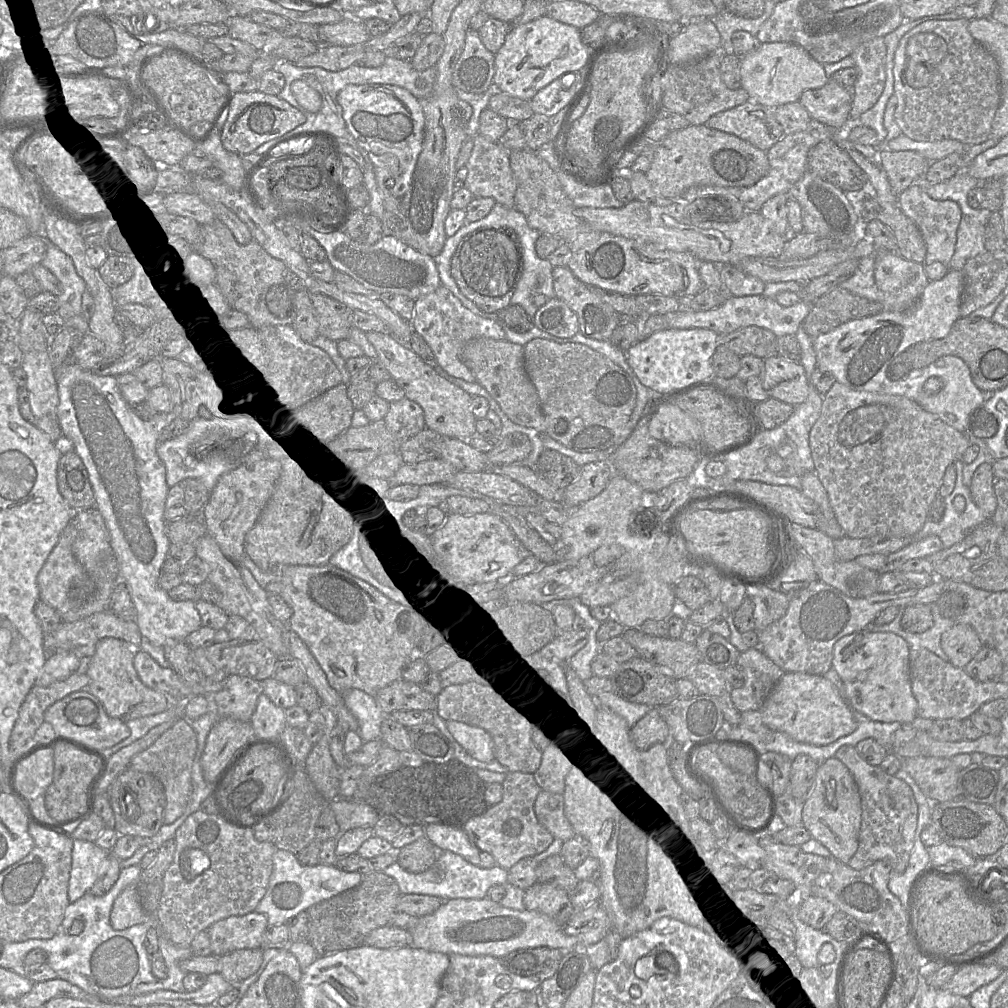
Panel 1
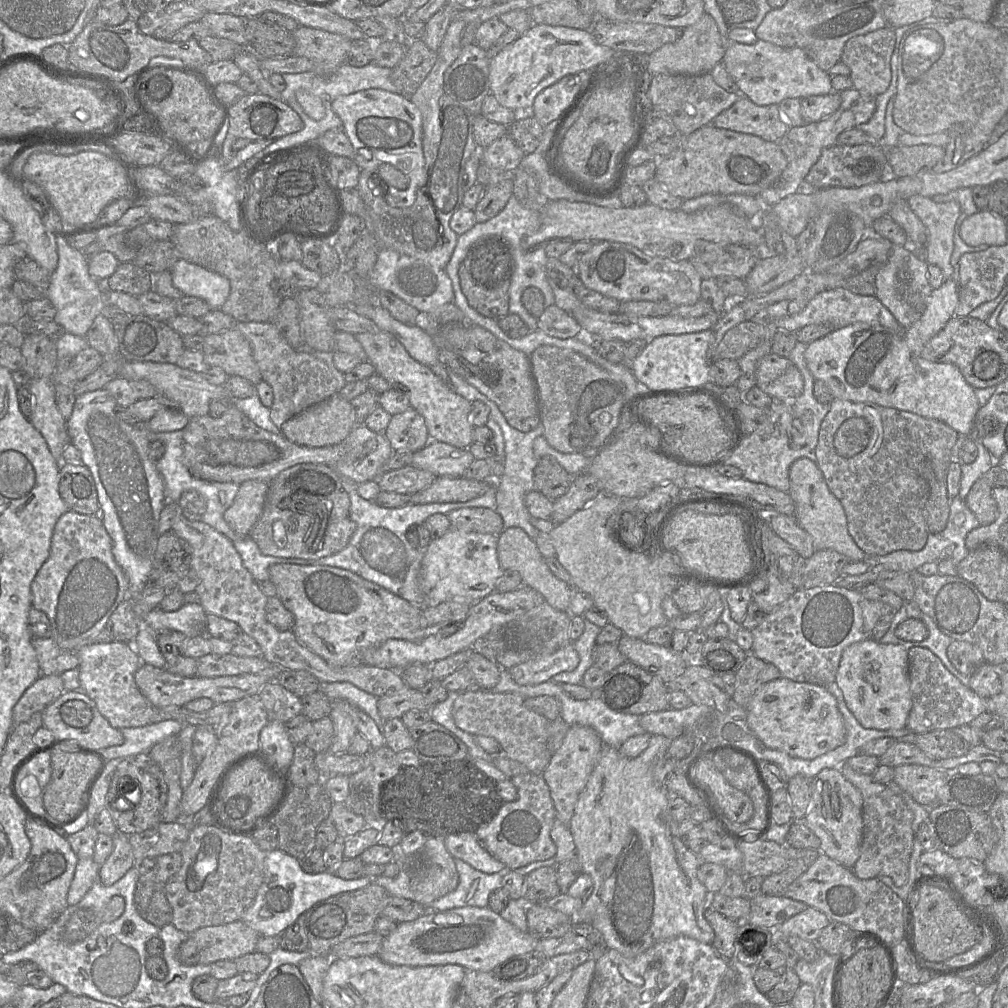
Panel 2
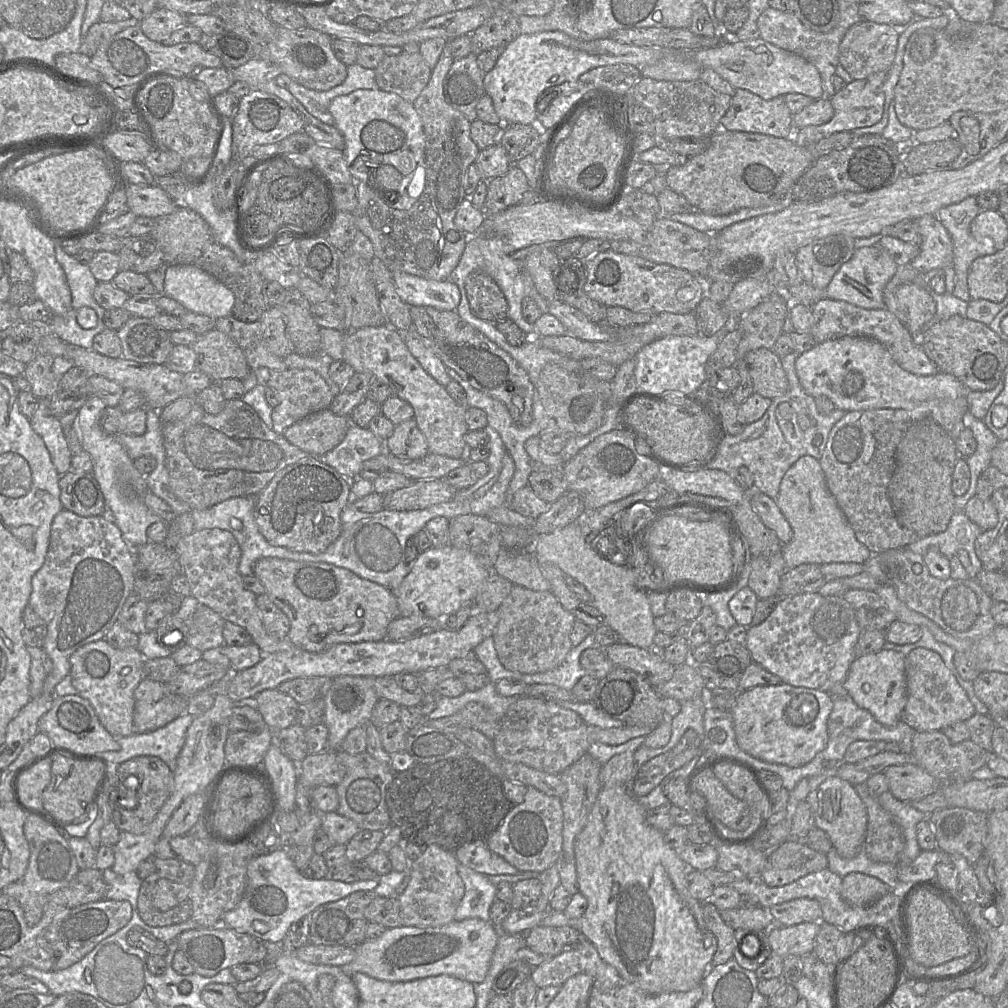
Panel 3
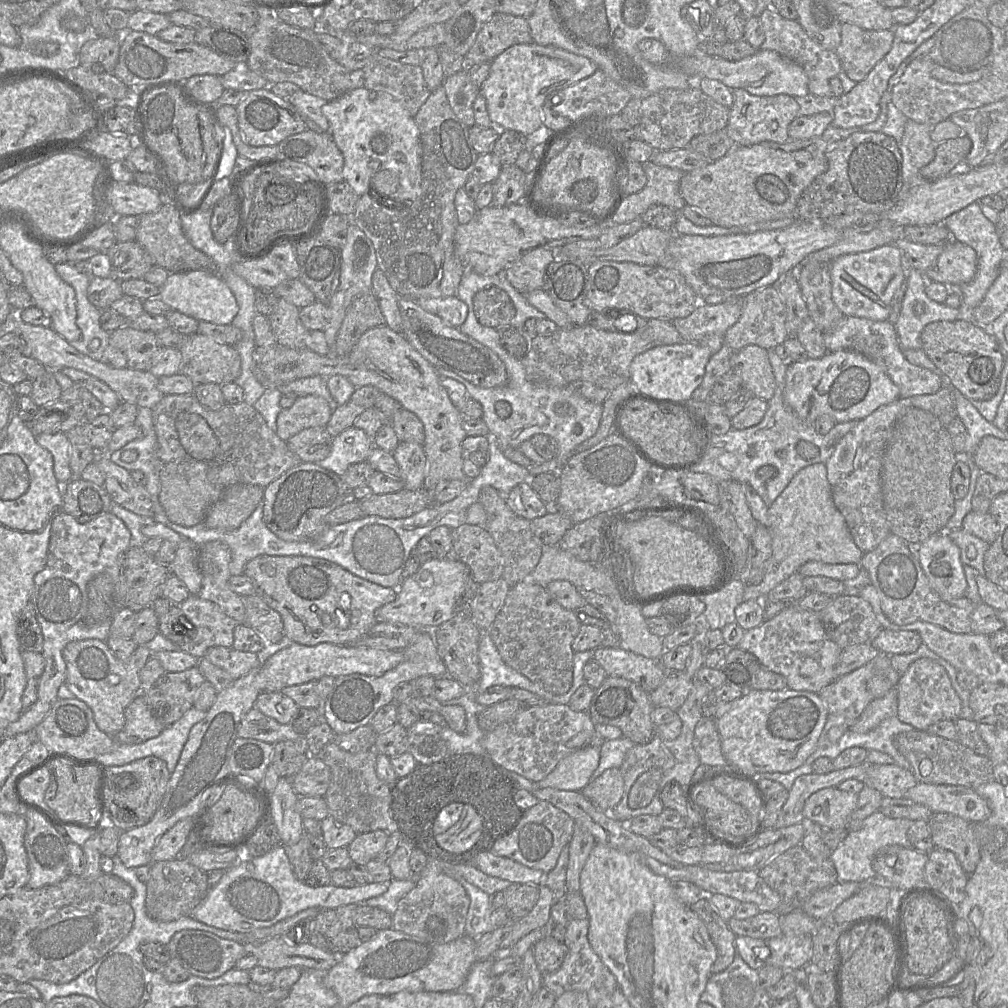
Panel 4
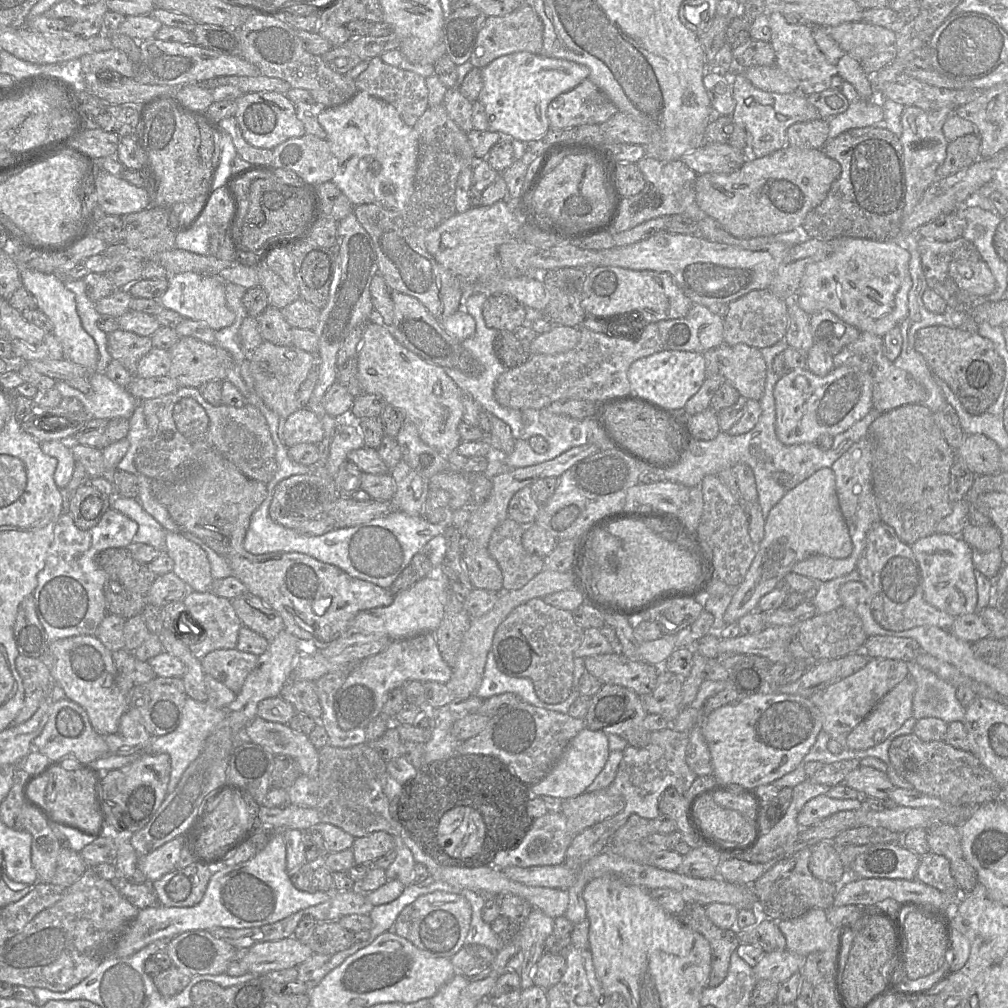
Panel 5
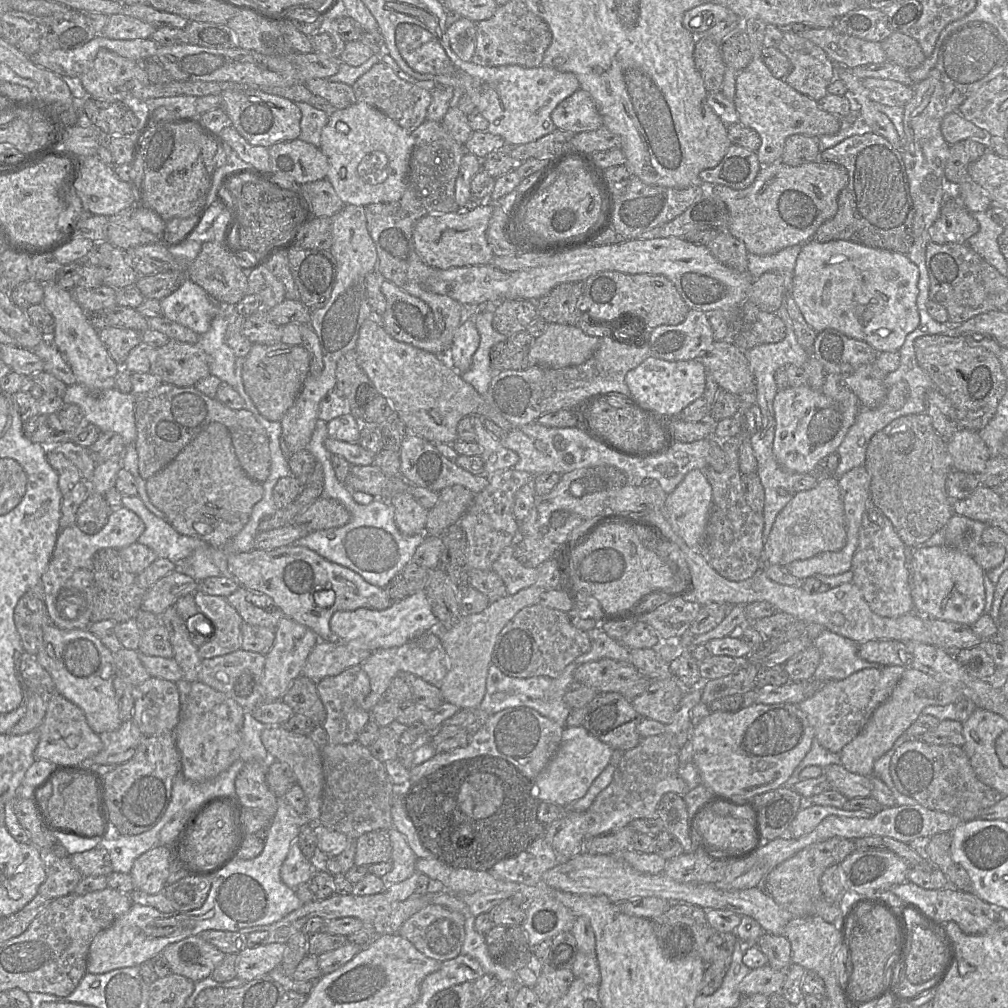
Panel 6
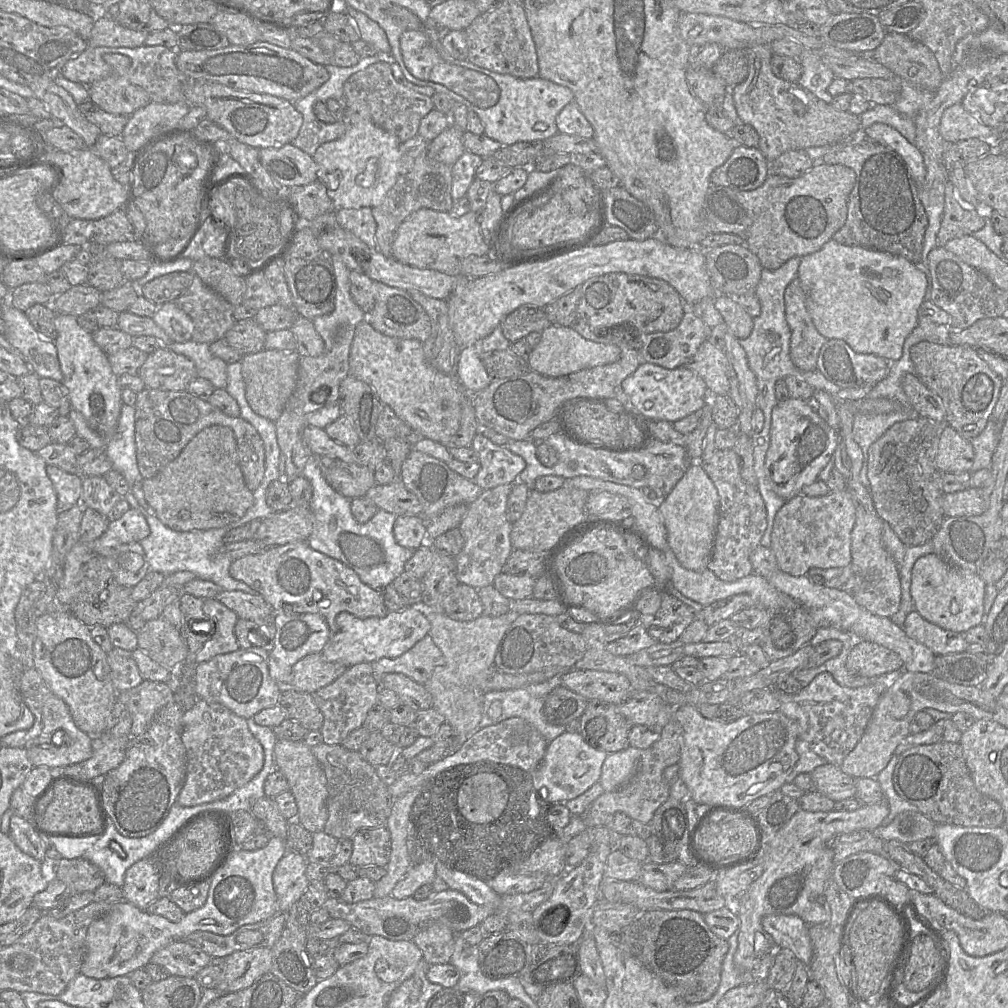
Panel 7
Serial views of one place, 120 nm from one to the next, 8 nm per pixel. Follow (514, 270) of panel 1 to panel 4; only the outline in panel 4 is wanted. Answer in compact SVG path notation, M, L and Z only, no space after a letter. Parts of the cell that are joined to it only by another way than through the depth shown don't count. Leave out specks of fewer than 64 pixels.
M496 286L478 291L473 297L473 309L481 325L495 329L511 325L516 314L509 295Z

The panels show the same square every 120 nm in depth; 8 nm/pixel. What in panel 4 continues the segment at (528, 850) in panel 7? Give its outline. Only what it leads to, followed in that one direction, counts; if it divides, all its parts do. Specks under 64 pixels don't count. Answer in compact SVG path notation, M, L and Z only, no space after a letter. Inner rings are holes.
M449 754L433 764L417 764L409 775L399 778L392 786L391 814L402 836L402 843L418 848L428 858L451 864L470 864L474 857L490 851L496 840L506 837L523 817L523 811L515 804L516 781L502 772L487 754ZM451 803L469 804L482 817L483 833L467 852L452 854L442 849L433 834L433 824L439 812Z

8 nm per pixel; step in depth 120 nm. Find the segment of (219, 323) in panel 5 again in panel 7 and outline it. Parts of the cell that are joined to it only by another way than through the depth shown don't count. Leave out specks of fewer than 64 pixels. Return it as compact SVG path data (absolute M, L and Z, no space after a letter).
M174 302L158 306L152 319L164 330L171 342L184 343L191 340L194 330L193 322Z

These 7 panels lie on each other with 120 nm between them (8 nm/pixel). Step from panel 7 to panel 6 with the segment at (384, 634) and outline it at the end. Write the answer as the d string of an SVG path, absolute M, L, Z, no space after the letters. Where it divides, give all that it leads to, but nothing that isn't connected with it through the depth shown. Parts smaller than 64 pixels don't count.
M422 590L400 601L392 602L384 610L359 608L354 611L336 612L330 619L330 629L339 642L374 652L401 646L424 633L440 628L438 628L437 618L432 613L425 590Z

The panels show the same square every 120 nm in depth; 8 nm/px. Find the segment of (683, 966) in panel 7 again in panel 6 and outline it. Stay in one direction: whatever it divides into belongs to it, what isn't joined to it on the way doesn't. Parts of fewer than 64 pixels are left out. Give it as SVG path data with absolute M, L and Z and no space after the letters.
M672 903L668 911L650 919L653 931L664 954L672 960L699 957L704 962L704 977L700 994L712 995L716 992L728 971L732 953L738 938L735 932L720 932L710 926L705 910L688 903Z

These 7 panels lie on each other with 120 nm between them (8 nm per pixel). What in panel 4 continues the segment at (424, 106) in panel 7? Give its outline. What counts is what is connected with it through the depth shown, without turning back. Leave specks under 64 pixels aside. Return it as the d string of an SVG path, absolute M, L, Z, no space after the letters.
M378 51L373 53L371 61L363 71L365 88L390 94L412 117L416 116L431 93L424 80L421 66L385 58Z

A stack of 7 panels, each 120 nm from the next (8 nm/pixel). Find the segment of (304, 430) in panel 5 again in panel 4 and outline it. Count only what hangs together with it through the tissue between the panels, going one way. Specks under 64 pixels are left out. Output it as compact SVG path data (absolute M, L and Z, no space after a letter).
M308 395L297 397L290 408L282 409L279 413L276 422L276 435L287 443L292 436L298 434L302 430L314 427L326 427L332 414L331 405L335 405L334 402L329 403L319 396Z

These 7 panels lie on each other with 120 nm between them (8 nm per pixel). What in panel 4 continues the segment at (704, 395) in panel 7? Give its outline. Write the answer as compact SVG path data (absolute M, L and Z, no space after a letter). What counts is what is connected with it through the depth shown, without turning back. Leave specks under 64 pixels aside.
M681 341L657 346L634 357L629 368L630 381L637 392L660 400L686 404L703 381L706 364L711 356L709 348L699 342Z

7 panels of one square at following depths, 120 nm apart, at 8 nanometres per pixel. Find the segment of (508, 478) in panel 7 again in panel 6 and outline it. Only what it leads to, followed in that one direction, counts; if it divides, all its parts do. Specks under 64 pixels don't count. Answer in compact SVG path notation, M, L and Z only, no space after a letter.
M480 416L472 417L472 424L476 433L476 443L482 447L482 459L485 465L485 475L490 476L496 471L512 469L519 461L516 452L507 449L502 442L492 436L484 427L484 419Z

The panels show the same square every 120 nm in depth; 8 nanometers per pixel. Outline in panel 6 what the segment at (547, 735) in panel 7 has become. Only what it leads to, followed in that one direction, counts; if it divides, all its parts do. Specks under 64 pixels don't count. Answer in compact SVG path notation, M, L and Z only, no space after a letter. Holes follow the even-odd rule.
M576 662L570 663L556 678L547 676L516 678L505 675L494 664L491 664L486 679L486 692L479 708L491 716L507 708L525 706L536 710L541 715L565 728L567 727L567 717L572 709L565 703L563 698L568 686L575 681L574 671L577 667ZM498 692L506 693L506 697L500 702L492 701L492 695Z

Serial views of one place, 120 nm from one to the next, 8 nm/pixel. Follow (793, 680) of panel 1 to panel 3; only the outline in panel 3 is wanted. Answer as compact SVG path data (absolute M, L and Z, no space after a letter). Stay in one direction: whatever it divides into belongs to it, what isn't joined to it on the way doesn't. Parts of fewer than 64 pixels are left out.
M780 683L740 692L730 709L736 742L747 754L768 763L800 767L809 763L828 741L828 719L833 709L828 692Z

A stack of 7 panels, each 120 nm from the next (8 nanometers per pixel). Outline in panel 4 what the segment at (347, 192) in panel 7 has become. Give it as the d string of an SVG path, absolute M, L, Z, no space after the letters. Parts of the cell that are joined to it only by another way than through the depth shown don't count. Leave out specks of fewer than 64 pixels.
M362 87L362 88L356 88L356 89L353 89L347 93L345 93L344 95L342 95L341 97L333 100L333 101L329 101L327 102L323 107L322 107L322 113L323 115L327 118L328 122L329 122L329 135L332 137L332 139L334 140L335 144L337 145L337 147L339 148L339 150L341 151L343 157L344 157L344 166L343 166L343 170L342 170L342 175L343 175L343 180L346 181L352 188L353 190L357 193L358 196L361 196L365 193L368 193L369 194L369 184L370 184L370 180L371 178L377 173L379 172L380 170L384 170L384 169L387 169L387 170L392 170L394 171L395 173L398 174L399 176L399 179L400 179L400 185L399 185L399 188L398 190L396 191L396 193L392 194L392 195L379 195L380 197L387 197L387 207L390 208L390 209L404 209L406 207L409 207L411 206L418 198L419 196L421 195L421 183L422 183L422 143L421 143L421 140L420 140L420 131L419 131L419 128L415 122L415 119L414 117L412 117L409 112L403 107L403 105L398 101L396 100L393 96L391 96L390 94L386 93L386 92L383 92L383 91L375 91L375 90L370 90L370 89L367 89L365 87Z

